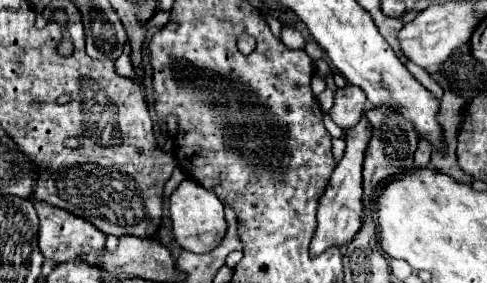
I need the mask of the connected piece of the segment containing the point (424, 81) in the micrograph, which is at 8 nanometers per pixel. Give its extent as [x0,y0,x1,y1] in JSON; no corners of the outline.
[408,62,444,102]

